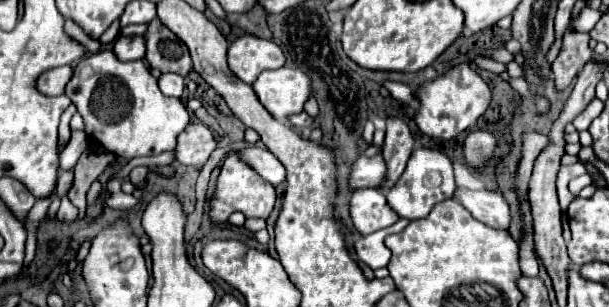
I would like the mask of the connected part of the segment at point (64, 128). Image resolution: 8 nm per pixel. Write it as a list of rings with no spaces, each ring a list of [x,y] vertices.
[[[71,104],[71,106],[63,112],[63,116],[61,116],[61,124],[59,124],[59,142],[69,142],[69,138],[71,138],[69,120],[71,120],[71,116],[73,116],[75,112],[77,112],[75,104]]]

